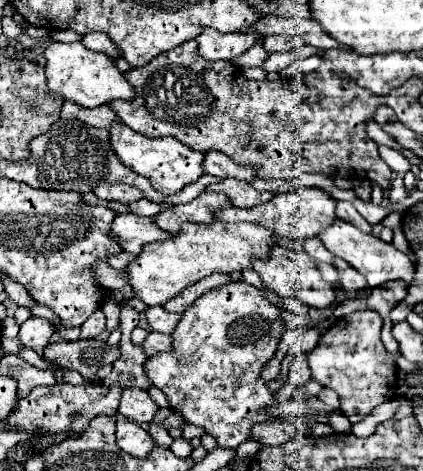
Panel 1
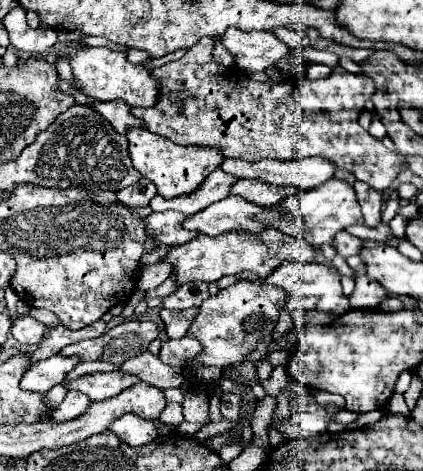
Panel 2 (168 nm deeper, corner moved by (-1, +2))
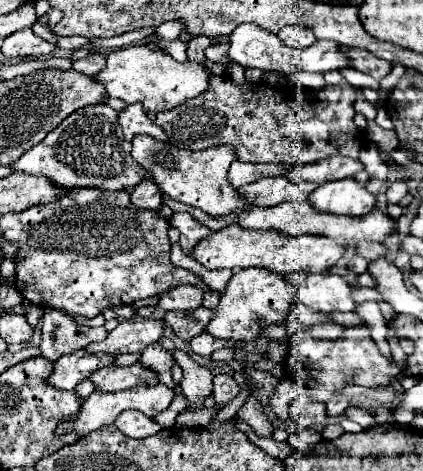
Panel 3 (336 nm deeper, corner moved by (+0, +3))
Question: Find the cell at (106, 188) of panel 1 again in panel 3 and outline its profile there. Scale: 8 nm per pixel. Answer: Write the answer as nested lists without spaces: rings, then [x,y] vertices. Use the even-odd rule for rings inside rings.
[[[144,179],[140,181],[140,185],[132,187],[130,197],[138,209],[160,209],[162,205],[162,193],[152,179]]]

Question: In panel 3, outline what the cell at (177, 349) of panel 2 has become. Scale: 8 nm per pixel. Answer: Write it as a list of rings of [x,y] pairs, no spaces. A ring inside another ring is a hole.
[[[200,333],[196,339],[190,341],[190,351],[200,355],[200,357],[210,357],[216,349],[222,349],[222,347],[242,347],[242,345],[232,345],[230,341],[222,341],[222,339],[216,339],[208,333]]]

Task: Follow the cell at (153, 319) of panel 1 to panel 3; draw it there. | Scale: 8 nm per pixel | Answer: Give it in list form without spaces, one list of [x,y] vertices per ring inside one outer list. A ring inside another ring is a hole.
[[[196,307],[194,311],[168,311],[164,319],[182,341],[190,341],[204,331],[208,321],[212,319],[212,313],[212,309]]]

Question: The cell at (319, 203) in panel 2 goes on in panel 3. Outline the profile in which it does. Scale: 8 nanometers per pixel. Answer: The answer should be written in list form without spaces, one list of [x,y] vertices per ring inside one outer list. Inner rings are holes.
[[[354,179],[332,181],[310,193],[310,203],[316,211],[358,217],[372,211],[376,199]]]

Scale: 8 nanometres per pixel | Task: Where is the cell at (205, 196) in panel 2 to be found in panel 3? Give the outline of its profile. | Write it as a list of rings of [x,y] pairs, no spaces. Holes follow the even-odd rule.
[[[234,161],[230,165],[230,171],[228,171],[228,181],[234,189],[246,185],[246,183],[252,183],[252,181],[258,181],[260,177],[272,177],[280,176],[285,173],[285,166],[282,164],[270,163],[270,165],[258,165],[258,163],[240,163],[240,161]]]

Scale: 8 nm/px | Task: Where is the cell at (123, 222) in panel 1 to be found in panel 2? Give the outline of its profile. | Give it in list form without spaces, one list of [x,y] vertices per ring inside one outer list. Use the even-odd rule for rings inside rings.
[[[153,212],[149,214],[147,220],[147,234],[151,238],[157,238],[157,244],[185,244],[199,236],[197,230],[185,230],[183,220],[187,216],[181,212]]]

